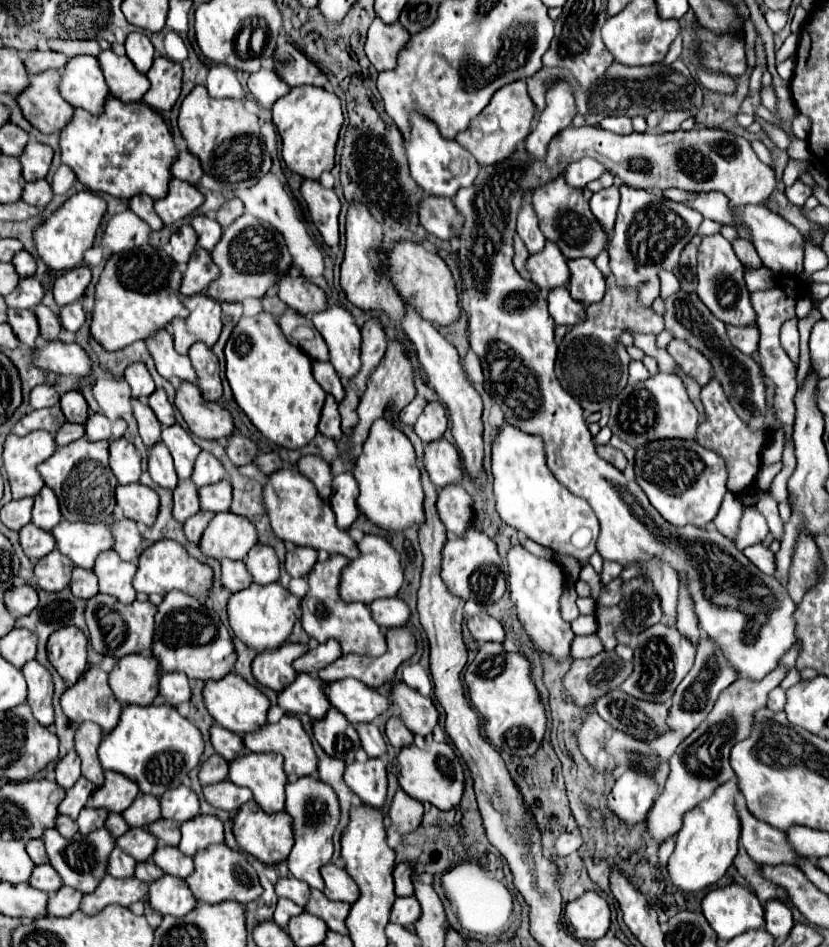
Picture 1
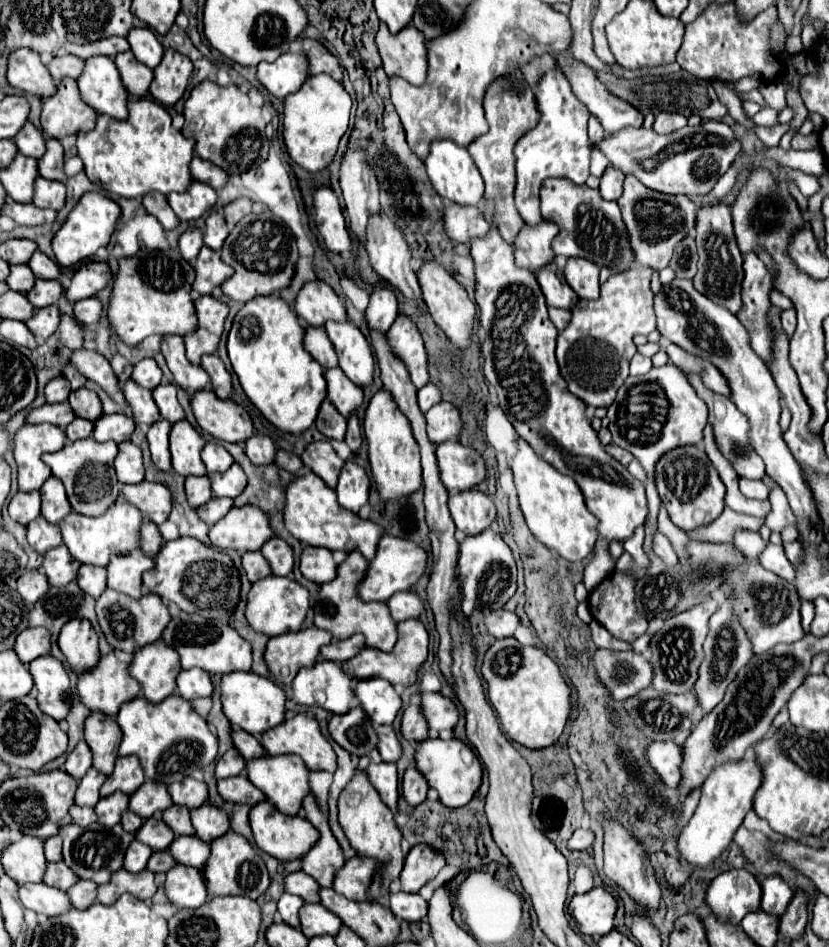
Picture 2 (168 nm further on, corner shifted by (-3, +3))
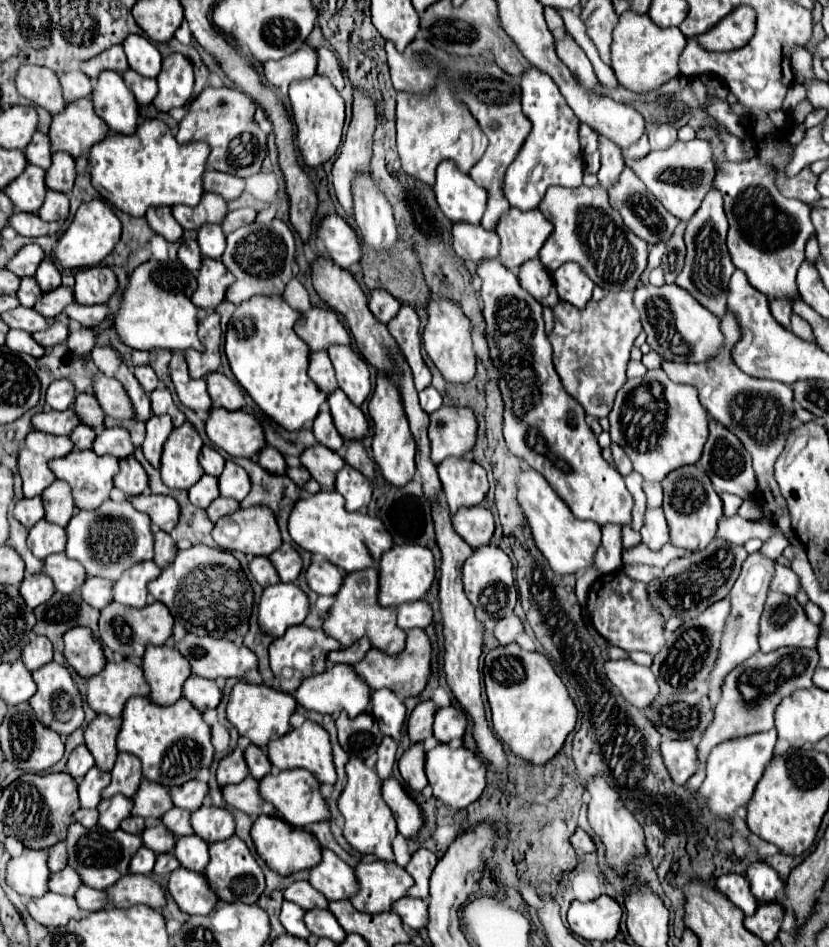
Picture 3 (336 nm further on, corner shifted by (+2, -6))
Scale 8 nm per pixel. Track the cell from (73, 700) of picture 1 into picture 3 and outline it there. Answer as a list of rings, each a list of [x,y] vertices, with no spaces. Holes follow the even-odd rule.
[[[106,663],[104,671],[88,679],[86,701],[96,713],[120,717],[130,697],[146,697],[150,687],[144,679],[144,671],[134,663]]]

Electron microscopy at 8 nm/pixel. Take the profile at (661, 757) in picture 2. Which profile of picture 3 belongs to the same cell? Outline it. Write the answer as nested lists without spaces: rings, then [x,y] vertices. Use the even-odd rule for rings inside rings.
[[[662,741],[662,757],[674,783],[686,783],[700,767],[696,745],[692,741]]]

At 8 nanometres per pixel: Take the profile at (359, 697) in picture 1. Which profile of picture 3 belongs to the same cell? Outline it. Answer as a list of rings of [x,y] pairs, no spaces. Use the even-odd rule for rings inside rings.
[[[390,689],[374,691],[370,711],[384,735],[394,737],[394,739],[400,737],[402,725],[406,721],[406,705],[394,691],[390,691]]]

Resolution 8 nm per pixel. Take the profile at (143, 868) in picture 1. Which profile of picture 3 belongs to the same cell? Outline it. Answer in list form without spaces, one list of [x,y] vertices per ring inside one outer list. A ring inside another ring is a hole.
[[[162,853],[158,855],[156,859],[156,865],[154,865],[154,873],[156,875],[170,875],[174,869],[180,867],[180,861],[174,857],[174,853]]]

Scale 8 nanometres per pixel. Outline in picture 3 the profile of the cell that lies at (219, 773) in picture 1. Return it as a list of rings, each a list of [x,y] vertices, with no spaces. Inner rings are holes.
[[[236,747],[218,765],[218,773],[216,773],[218,785],[224,787],[224,785],[230,785],[230,783],[240,783],[248,773],[250,771],[248,771],[248,765],[244,761],[244,751]]]

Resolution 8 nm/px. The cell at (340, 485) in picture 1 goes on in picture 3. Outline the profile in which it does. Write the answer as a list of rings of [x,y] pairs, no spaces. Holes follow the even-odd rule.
[[[348,463],[338,471],[334,487],[346,499],[348,511],[360,511],[370,503],[370,497],[372,497],[370,481]]]

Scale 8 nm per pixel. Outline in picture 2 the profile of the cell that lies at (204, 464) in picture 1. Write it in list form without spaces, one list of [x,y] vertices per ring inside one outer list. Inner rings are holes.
[[[213,442],[205,444],[205,448],[201,450],[201,460],[207,466],[207,472],[209,474],[225,472],[233,464],[231,454],[221,444],[213,444]]]

